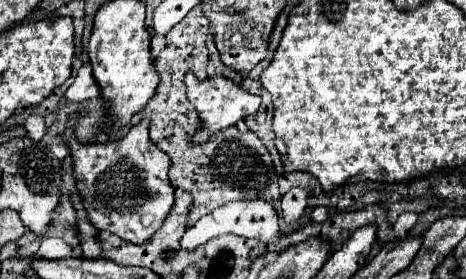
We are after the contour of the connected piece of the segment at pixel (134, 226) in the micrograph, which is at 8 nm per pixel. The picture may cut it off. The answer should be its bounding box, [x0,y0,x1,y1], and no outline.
[64,112,174,244]

